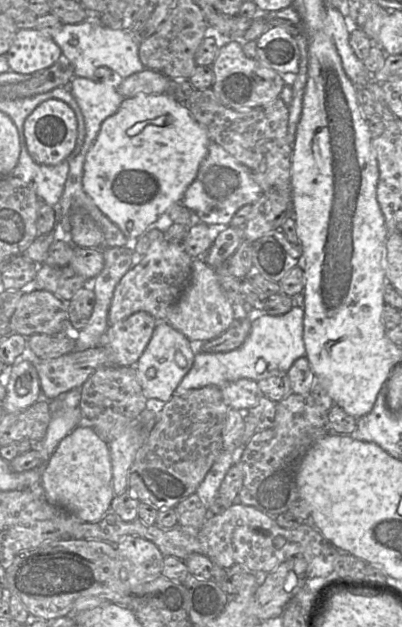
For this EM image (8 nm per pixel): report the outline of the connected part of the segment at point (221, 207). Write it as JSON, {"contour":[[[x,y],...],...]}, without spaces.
{"contour":[[[211,141],[198,174],[185,191],[182,201],[184,206],[197,215],[200,222],[207,225],[229,226],[234,214],[244,205],[252,205],[262,193],[251,172],[219,144]]]}

